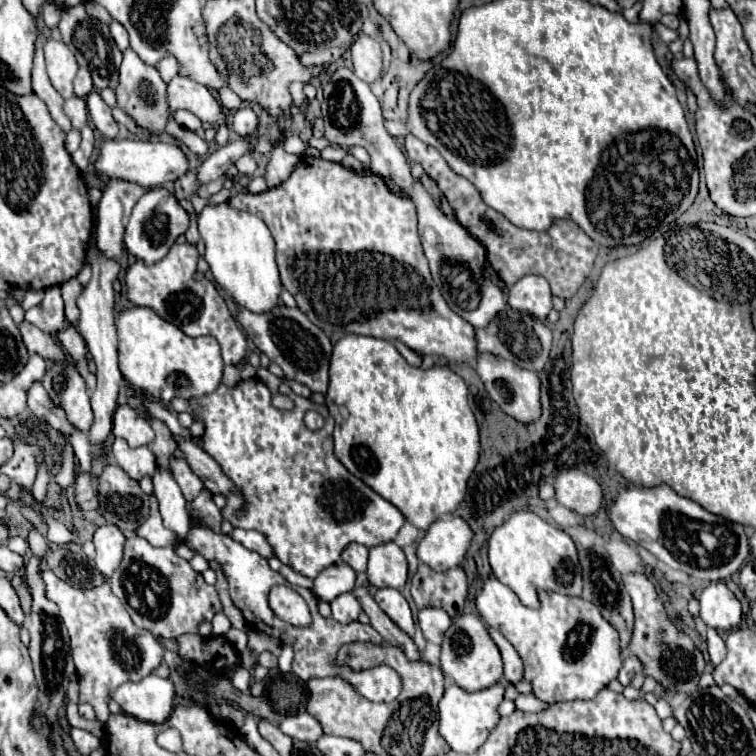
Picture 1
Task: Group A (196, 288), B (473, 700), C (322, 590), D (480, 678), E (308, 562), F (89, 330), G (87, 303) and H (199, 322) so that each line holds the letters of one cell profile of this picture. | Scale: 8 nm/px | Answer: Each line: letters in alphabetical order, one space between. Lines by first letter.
A H
B
C
D
E
F G

